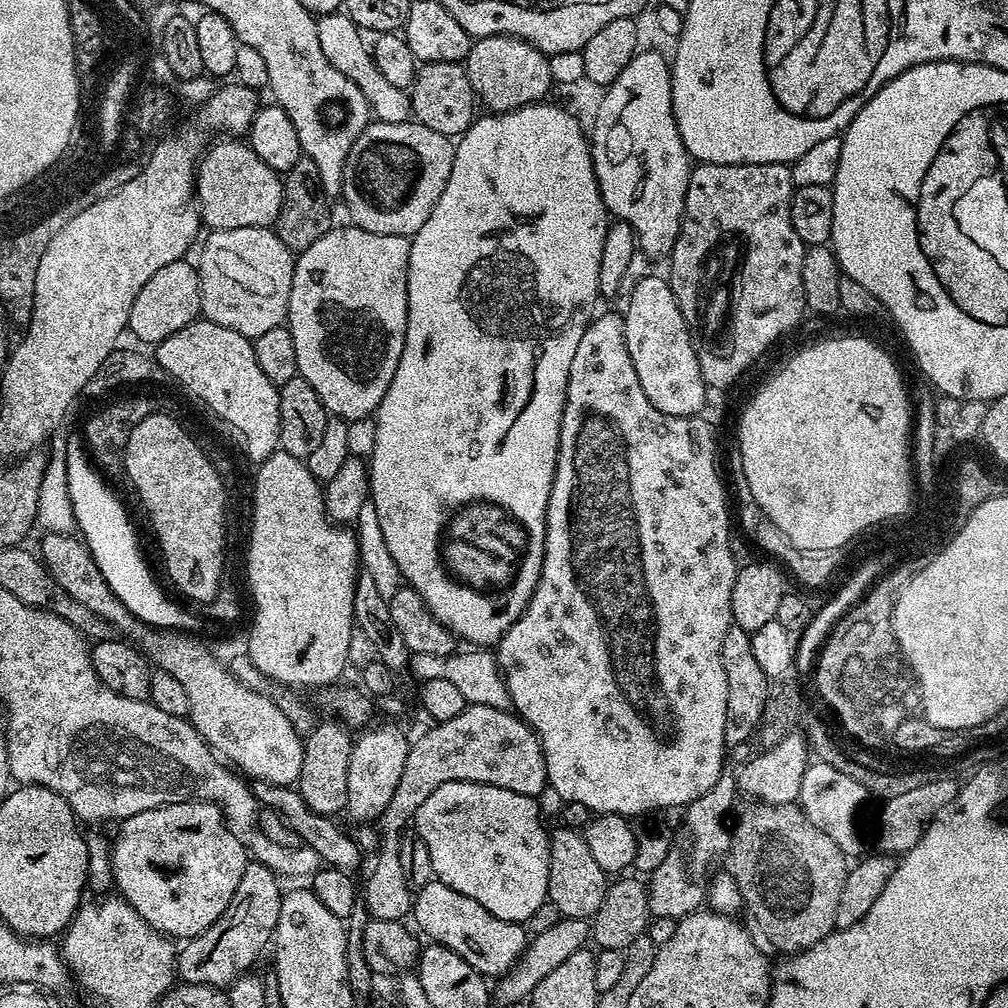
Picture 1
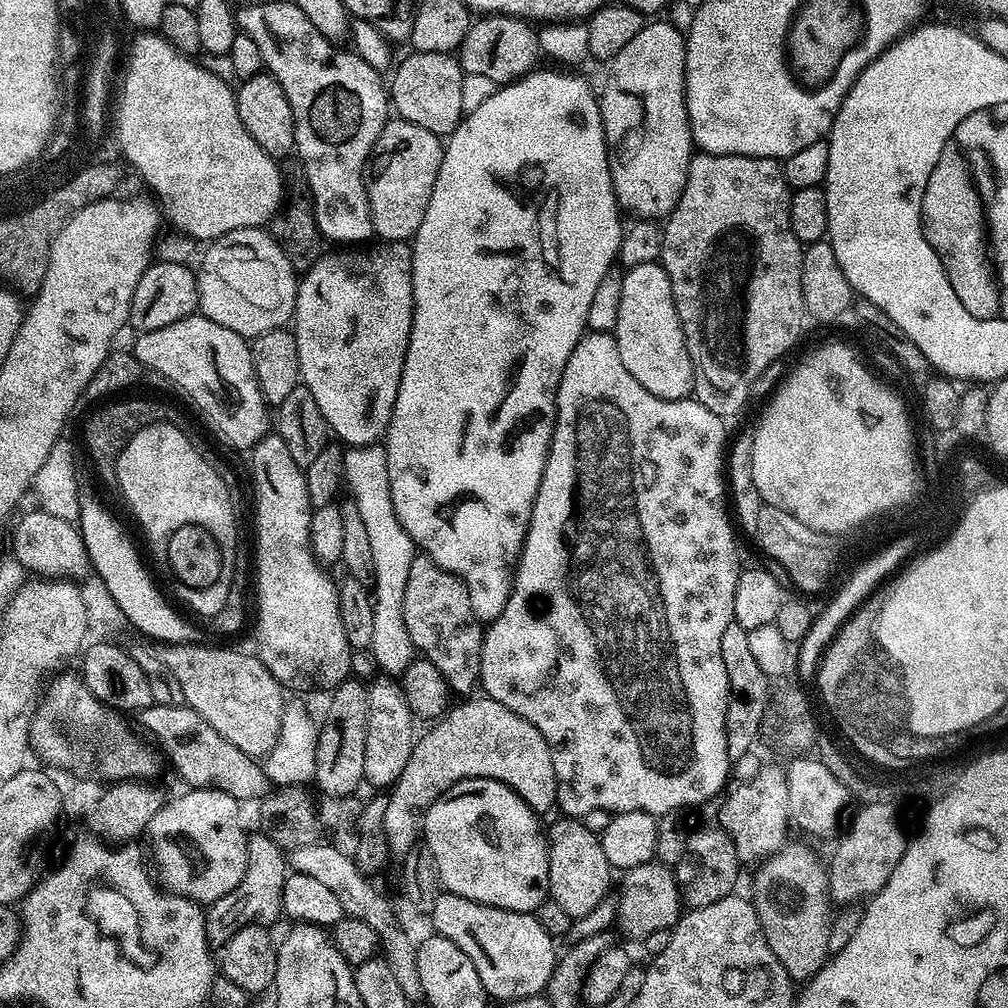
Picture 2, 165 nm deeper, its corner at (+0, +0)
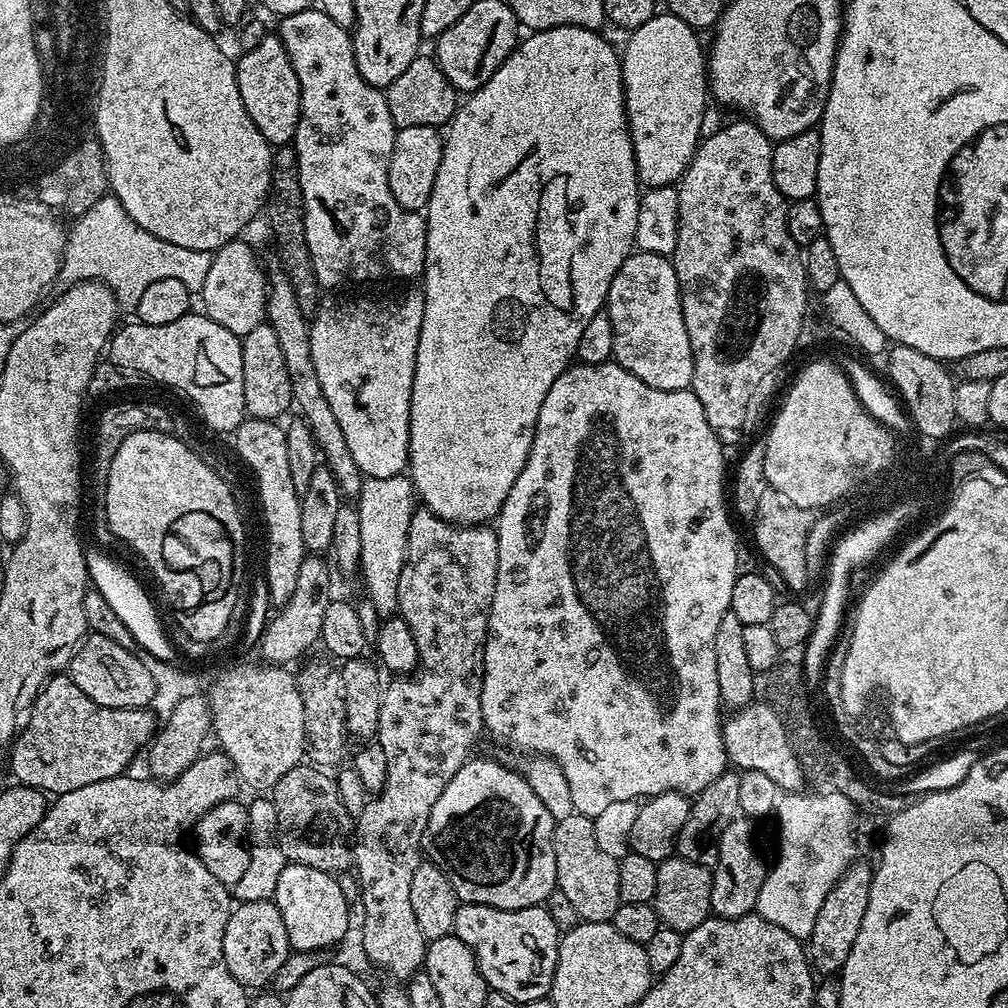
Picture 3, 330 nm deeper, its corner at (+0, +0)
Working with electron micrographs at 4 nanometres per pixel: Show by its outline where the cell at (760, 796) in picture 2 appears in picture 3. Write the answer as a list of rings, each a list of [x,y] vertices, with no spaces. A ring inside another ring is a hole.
[[[737,818],[724,827],[724,833],[720,835],[720,855],[711,869],[712,912],[728,920],[756,912],[762,882],[768,877],[769,865],[764,864],[762,857],[756,856],[756,848],[752,845],[752,826],[751,819]]]

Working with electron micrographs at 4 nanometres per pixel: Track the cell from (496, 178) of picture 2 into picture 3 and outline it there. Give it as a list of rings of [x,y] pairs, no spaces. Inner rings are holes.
[[[558,25],[556,28],[542,29],[528,34],[524,40],[521,39],[515,50],[508,55],[506,62],[498,66],[492,75],[477,92],[471,93],[468,100],[459,105],[456,115],[452,117],[447,125],[446,135],[443,137],[444,149],[442,150],[442,162],[438,166],[438,178],[434,178],[434,190],[430,194],[430,202],[426,209],[426,258],[424,259],[424,274],[422,277],[422,291],[424,294],[424,317],[422,318],[422,334],[418,338],[418,358],[414,370],[414,390],[412,391],[412,405],[410,406],[410,446],[408,447],[407,475],[410,477],[415,495],[422,501],[423,507],[428,508],[436,516],[449,520],[452,524],[461,526],[484,526],[495,521],[500,514],[500,508],[504,500],[510,494],[510,490],[528,461],[528,455],[534,442],[536,423],[538,422],[538,410],[542,410],[542,402],[546,402],[546,394],[550,394],[550,386],[554,386],[558,374],[562,374],[573,363],[576,351],[578,350],[578,338],[582,338],[582,330],[586,330],[590,318],[598,314],[605,307],[610,282],[614,274],[626,262],[626,258],[634,251],[636,239],[634,230],[638,230],[638,210],[640,209],[640,197],[642,185],[636,177],[636,163],[634,162],[634,150],[632,139],[628,133],[628,115],[624,113],[624,83],[620,73],[620,56],[600,37],[599,31],[578,25]]]

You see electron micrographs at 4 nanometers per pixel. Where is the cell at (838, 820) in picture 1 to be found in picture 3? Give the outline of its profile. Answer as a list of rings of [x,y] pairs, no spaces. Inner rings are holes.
[[[753,702],[733,711],[732,717],[723,721],[724,749],[729,761],[737,769],[753,768],[760,770],[774,782],[780,790],[792,794],[805,787],[804,772],[800,768],[800,759],[792,749],[784,729],[784,723],[778,718],[768,702]]]

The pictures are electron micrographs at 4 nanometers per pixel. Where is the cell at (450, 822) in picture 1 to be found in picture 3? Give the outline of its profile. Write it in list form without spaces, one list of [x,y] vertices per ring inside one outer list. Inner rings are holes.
[[[469,759],[468,763],[463,764],[458,770],[458,774],[454,774],[454,778],[448,780],[448,784],[442,790],[442,798],[438,798],[438,802],[434,802],[434,806],[430,810],[428,831],[426,833],[427,847],[432,847],[430,859],[432,863],[444,871],[446,878],[450,878],[450,886],[454,886],[457,901],[466,904],[485,904],[502,910],[522,910],[523,908],[534,908],[543,905],[547,901],[548,895],[557,891],[556,855],[554,854],[554,830],[557,821],[550,814],[550,810],[546,810],[546,806],[542,806],[538,794],[534,794],[534,790],[530,790],[530,784],[524,780],[519,771],[512,769],[511,772],[510,769],[499,764],[496,760],[476,759]]]

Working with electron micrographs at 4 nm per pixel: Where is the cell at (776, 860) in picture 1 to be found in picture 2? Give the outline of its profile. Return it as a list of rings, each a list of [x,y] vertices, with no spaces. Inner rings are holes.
[[[785,846],[756,870],[750,899],[756,906],[766,942],[770,942],[770,950],[774,950],[778,962],[782,962],[793,981],[807,982],[818,974],[830,956],[827,950],[830,897],[825,865],[820,865],[815,856],[804,848]]]

